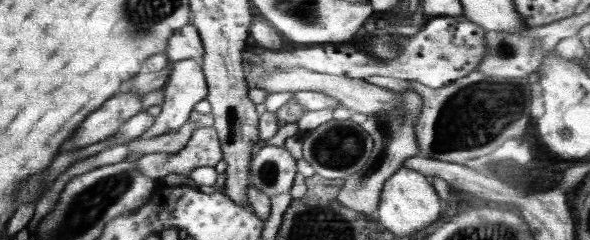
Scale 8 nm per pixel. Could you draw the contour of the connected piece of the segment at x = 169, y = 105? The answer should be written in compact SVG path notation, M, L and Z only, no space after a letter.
M197 59L174 62L164 86L164 102L154 124L138 139L151 139L177 131L194 110L194 105L208 94L205 74Z

